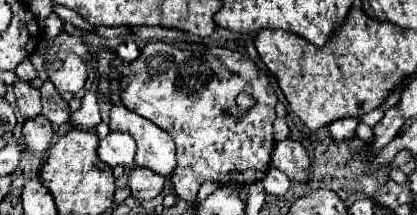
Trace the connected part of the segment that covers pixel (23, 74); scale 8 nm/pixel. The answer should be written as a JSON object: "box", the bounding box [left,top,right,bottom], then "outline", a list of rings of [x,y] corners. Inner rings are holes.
{"box":[16,57,36,79],"outline":[[[28,57],[16,67],[16,75],[18,75],[20,79],[34,79],[34,77],[36,77],[36,71],[34,71],[34,67],[32,67],[32,63],[30,63]]]}

